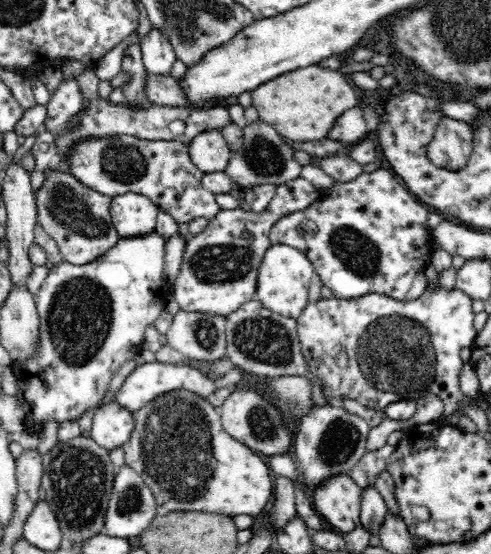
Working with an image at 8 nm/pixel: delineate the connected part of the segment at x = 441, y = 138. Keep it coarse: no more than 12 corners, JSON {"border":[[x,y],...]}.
{"border":[[441,117],[427,156],[458,171],[473,151],[472,127]]}

